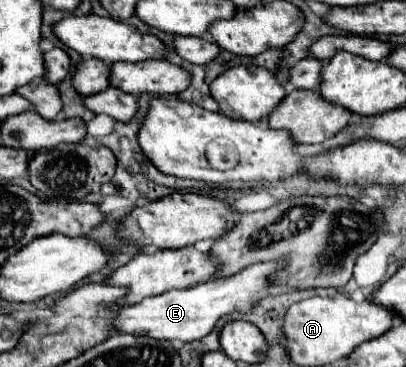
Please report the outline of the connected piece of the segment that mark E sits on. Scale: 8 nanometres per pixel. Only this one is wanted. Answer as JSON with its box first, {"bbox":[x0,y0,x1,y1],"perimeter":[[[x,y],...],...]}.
{"bbox":[113,263,277,341],"perimeter":[[[255,263],[231,277],[211,279],[207,283],[193,285],[189,289],[175,289],[155,297],[147,297],[137,305],[119,309],[113,327],[119,333],[129,333],[135,337],[153,337],[153,339],[167,339],[167,341],[195,341],[205,337],[215,323],[231,313],[231,311],[251,311],[251,307],[265,295],[269,289],[267,277],[277,269],[273,263]]]}

